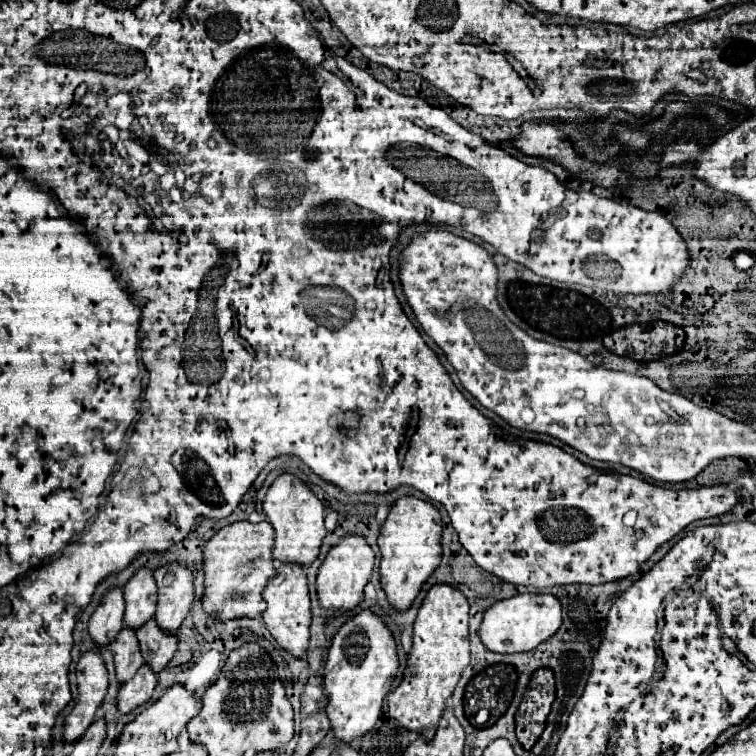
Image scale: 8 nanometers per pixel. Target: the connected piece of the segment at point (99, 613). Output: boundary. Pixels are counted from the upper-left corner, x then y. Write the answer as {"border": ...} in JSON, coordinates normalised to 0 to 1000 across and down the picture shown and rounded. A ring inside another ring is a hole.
{"border":[[[153,778],[143,783],[140,794],[127,804],[116,823],[116,836],[130,857],[146,854],[161,833],[161,812],[164,812],[164,791],[161,780]]]}

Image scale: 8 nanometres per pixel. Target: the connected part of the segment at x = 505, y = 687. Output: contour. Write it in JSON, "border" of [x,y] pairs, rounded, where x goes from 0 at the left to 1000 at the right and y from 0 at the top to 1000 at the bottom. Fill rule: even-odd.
{"border":[[[653,878],[627,894],[614,915],[614,947],[627,952],[630,942],[643,937],[648,947],[664,947],[675,939],[680,918],[685,918],[688,892],[677,878]]]}

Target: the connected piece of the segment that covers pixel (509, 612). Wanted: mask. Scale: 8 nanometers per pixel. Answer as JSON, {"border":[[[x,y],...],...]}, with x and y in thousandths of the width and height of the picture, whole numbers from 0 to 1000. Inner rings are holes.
{"border":[[[683,786],[677,791],[661,794],[640,810],[635,825],[638,852],[659,865],[685,865],[701,862],[712,852],[722,849],[743,825],[743,802],[741,794],[730,786]]]}

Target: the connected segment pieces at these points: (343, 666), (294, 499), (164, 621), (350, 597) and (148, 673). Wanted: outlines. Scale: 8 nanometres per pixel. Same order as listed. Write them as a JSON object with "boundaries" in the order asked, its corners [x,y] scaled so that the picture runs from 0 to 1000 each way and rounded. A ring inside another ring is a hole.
{"boundaries":[[[[487,807],[476,810],[474,815],[463,817],[447,833],[447,839],[442,841],[439,854],[434,860],[434,876],[429,878],[429,918],[434,923],[431,944],[437,950],[444,981],[463,984],[495,963],[495,958],[500,955],[500,950],[505,944],[508,923],[516,915],[516,902],[524,897],[524,889],[526,889],[526,865],[524,865],[521,841],[497,812],[492,812]]],[[[386,627],[368,630],[352,651],[349,680],[354,683],[354,690],[360,693],[360,698],[365,704],[365,712],[362,712],[365,717],[360,725],[362,741],[392,743],[397,749],[407,749],[421,738],[426,714],[431,709],[431,698],[429,698],[431,672],[402,638],[397,638]]],[[[220,746],[204,754],[209,775],[206,825],[222,839],[233,839],[257,794],[257,762],[243,746]]],[[[471,706],[455,709],[447,717],[447,722],[437,725],[431,741],[423,749],[423,757],[418,765],[418,783],[421,783],[423,802],[434,812],[442,812],[442,815],[468,807],[479,796],[481,775],[489,770],[492,749],[495,749],[495,730],[484,720],[484,714],[479,709],[471,709]]],[[[190,878],[180,889],[180,894],[156,913],[156,921],[153,921],[156,942],[159,944],[169,944],[177,937],[193,931],[201,923],[204,910],[206,910],[206,892]]]]}

